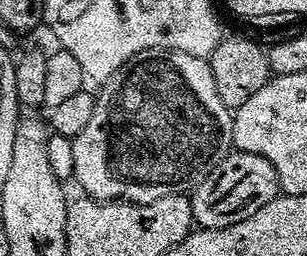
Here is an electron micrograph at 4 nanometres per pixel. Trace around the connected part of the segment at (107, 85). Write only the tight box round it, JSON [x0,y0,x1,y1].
[71,50,233,202]

